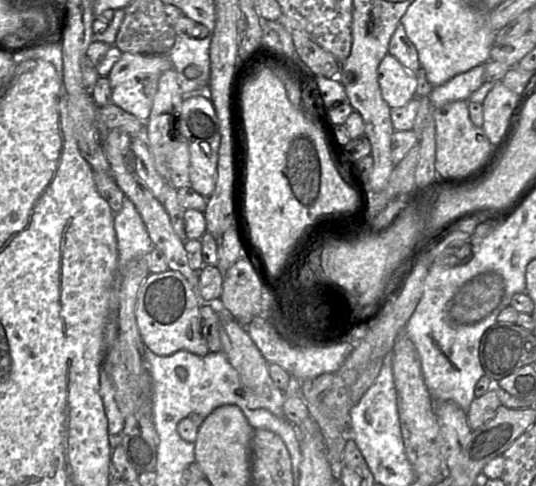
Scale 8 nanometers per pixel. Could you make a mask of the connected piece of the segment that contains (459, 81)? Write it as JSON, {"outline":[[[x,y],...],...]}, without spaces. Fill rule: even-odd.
{"outline":[[[480,64],[458,74],[444,84],[433,87],[428,95],[433,108],[440,108],[457,100],[469,100],[471,94],[484,83],[485,65]]]}

